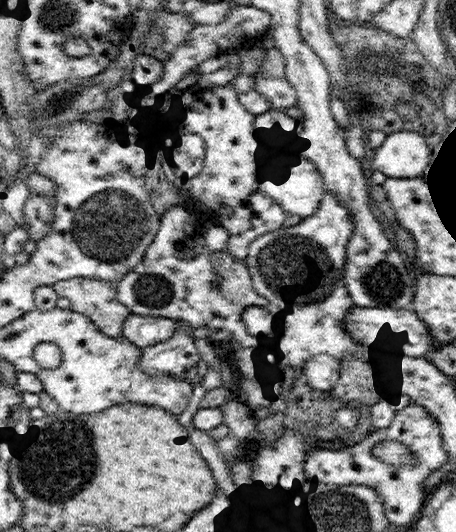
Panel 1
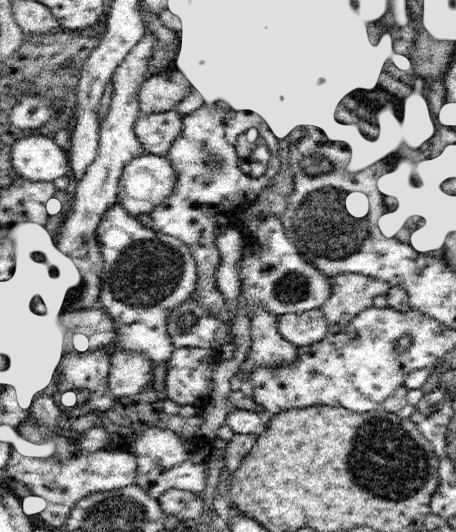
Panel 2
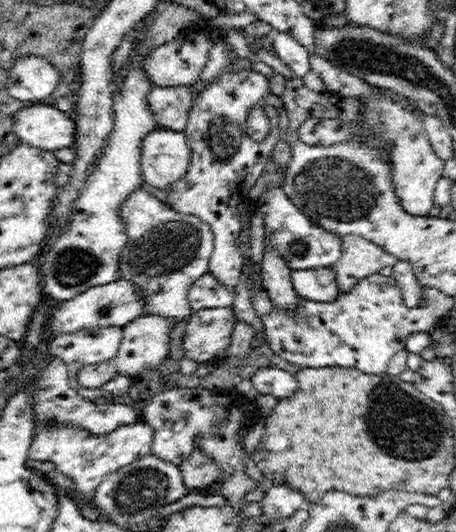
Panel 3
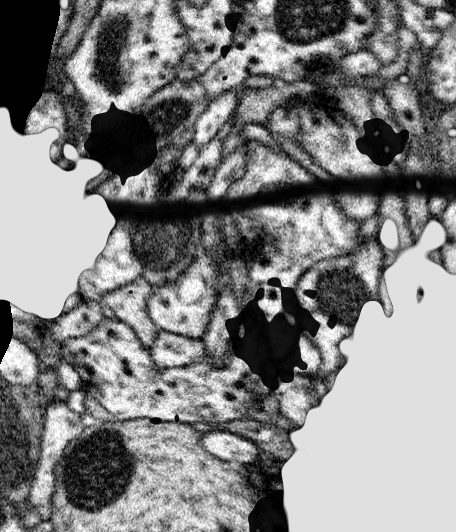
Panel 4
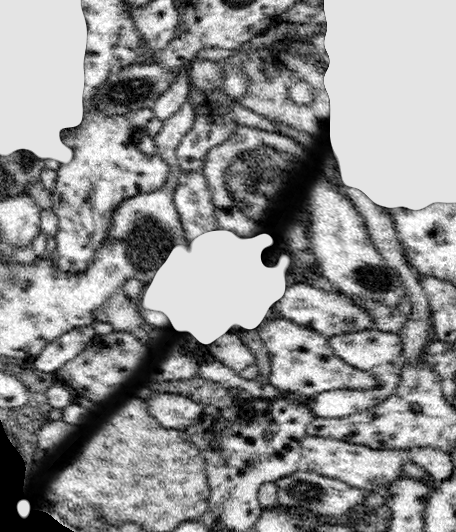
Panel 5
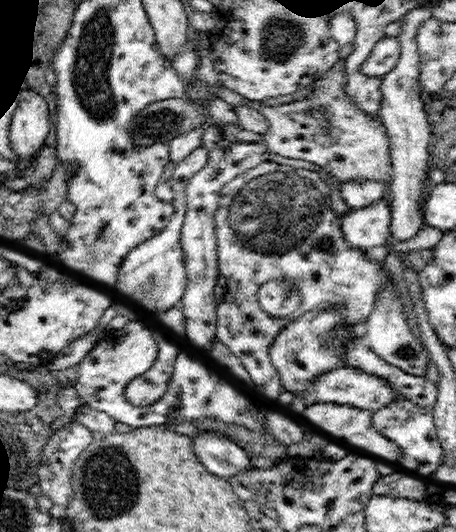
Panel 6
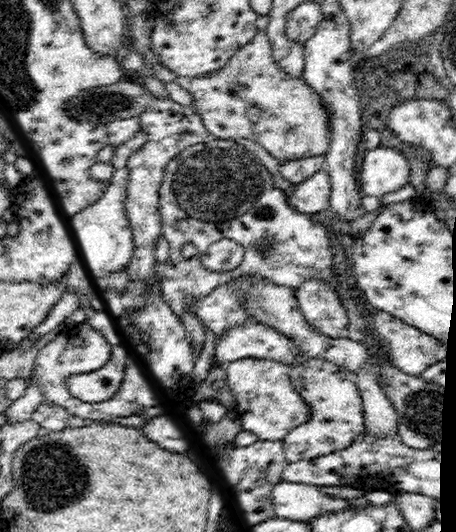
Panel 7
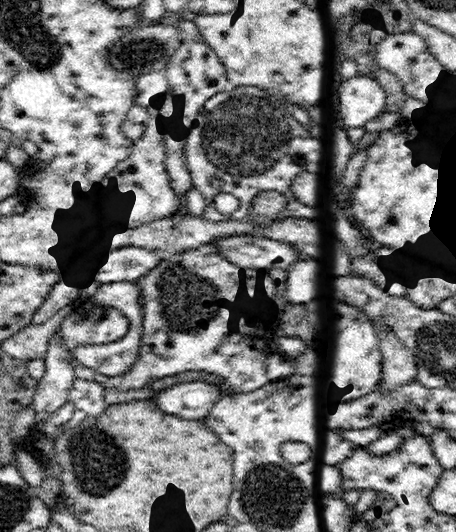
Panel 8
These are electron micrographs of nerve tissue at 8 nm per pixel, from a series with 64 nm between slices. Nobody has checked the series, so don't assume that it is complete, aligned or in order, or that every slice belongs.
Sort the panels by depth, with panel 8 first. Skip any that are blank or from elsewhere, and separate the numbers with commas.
8, 7, 6, 5, 4, 3, 2, 1

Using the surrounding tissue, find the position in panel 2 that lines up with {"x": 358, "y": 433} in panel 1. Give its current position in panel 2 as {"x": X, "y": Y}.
{"x": 89, "y": 438}

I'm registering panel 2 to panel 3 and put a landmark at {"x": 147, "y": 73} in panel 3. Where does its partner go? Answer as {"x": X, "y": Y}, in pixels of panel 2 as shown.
{"x": 133, "y": 103}

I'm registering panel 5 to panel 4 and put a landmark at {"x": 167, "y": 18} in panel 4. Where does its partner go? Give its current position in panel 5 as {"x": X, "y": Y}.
{"x": 106, "y": 11}

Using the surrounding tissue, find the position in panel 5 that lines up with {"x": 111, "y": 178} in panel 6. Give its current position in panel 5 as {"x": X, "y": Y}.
{"x": 94, "y": 135}

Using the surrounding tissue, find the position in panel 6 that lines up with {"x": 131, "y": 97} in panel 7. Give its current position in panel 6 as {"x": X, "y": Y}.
{"x": 192, "y": 113}

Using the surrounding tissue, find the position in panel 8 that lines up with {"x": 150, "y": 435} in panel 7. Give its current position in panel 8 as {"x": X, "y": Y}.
{"x": 172, "y": 406}

